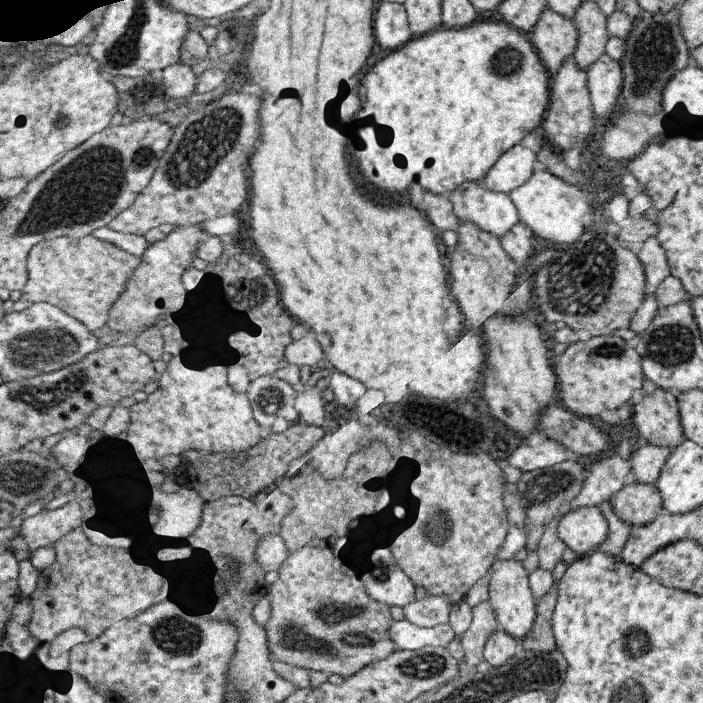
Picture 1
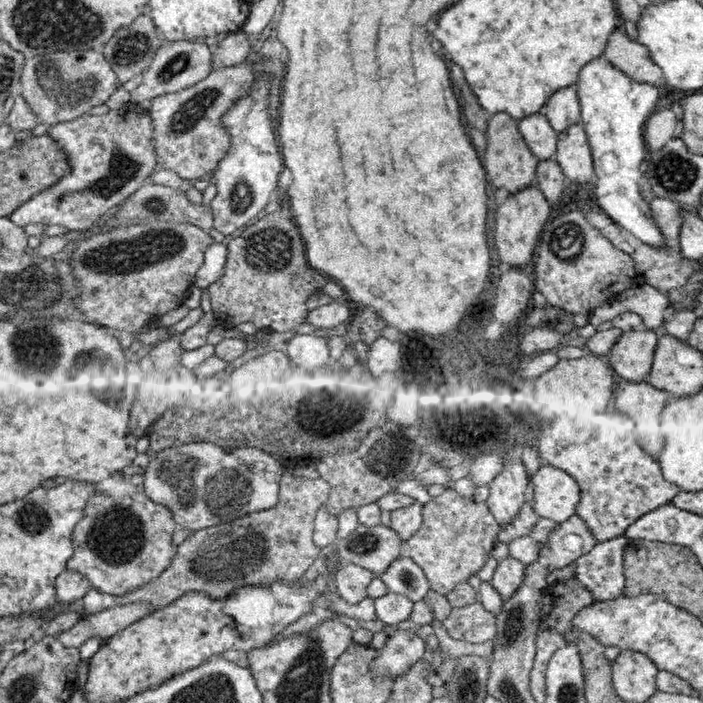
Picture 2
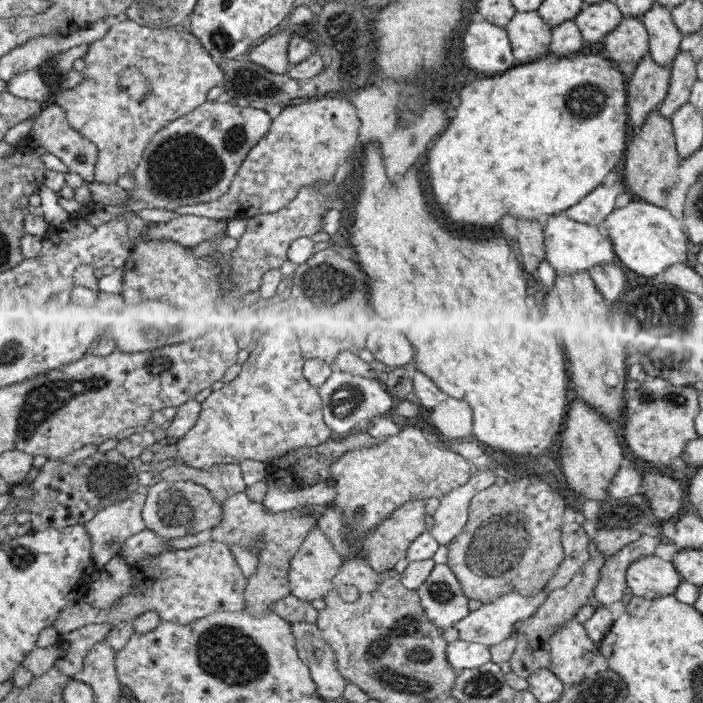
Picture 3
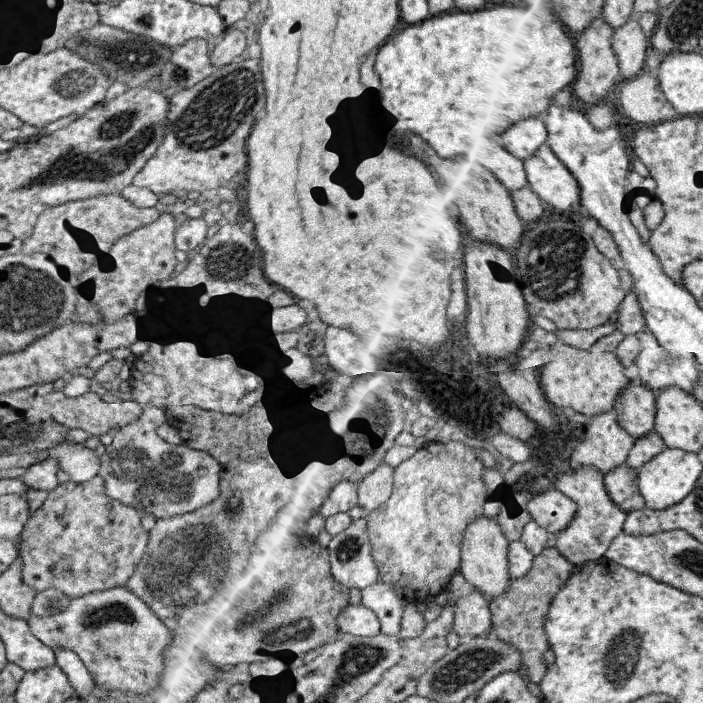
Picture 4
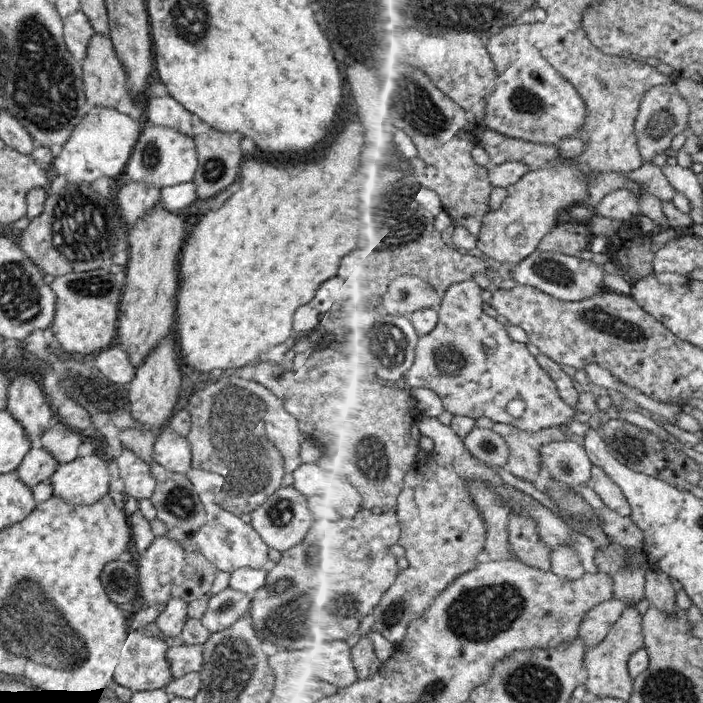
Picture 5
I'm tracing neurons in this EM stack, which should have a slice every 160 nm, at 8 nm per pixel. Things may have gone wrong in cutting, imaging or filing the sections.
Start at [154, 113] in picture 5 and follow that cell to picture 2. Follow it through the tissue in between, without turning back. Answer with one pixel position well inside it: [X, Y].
[561, 108]

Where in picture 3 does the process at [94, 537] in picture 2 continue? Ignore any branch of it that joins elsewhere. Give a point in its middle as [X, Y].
[184, 586]

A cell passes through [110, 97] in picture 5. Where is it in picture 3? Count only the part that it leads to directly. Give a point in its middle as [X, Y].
[651, 165]

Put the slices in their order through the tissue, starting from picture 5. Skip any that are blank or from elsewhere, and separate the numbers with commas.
5, 3, 1, 4, 2

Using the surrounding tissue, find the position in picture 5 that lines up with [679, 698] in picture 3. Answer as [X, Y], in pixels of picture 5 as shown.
[58, 587]

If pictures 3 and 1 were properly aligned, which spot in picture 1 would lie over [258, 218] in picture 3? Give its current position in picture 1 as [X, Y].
[169, 227]

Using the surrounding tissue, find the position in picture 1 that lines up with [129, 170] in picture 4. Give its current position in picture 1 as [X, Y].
[110, 215]

